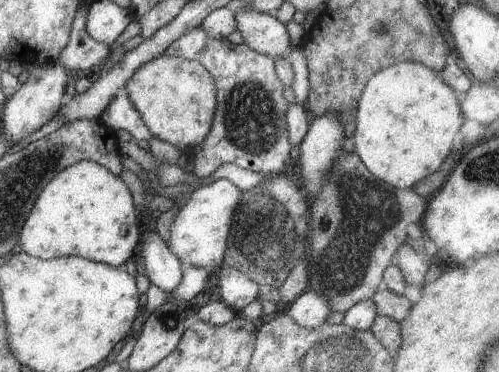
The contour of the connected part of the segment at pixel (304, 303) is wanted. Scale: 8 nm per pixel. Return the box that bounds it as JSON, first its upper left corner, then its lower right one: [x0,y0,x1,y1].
[283,289,331,328]

